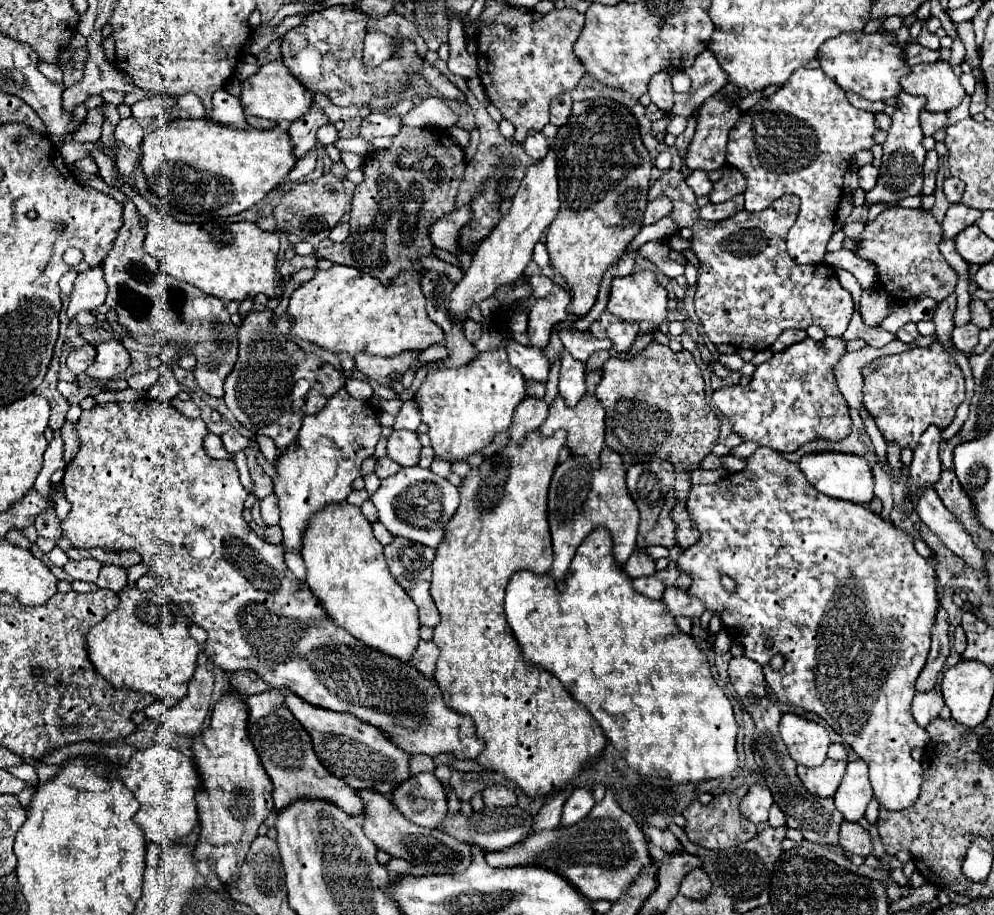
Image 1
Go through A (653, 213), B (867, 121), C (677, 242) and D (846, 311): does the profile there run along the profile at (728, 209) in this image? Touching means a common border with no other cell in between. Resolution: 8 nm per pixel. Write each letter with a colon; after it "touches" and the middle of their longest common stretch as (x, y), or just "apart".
A: apart
B: touches (744, 201)
C: apart
D: touches (719, 220)

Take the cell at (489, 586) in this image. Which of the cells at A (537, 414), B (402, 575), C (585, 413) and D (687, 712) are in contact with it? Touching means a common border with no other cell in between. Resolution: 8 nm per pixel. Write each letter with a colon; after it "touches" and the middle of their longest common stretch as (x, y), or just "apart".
A: touches (525, 438)
B: touches (431, 594)
C: touches (553, 433)
D: touches (540, 667)

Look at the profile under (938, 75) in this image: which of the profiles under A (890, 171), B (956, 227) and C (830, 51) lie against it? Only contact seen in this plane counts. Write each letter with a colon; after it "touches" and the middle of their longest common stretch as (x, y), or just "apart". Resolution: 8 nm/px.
A: touches (916, 95)
B: apart
C: touches (902, 77)

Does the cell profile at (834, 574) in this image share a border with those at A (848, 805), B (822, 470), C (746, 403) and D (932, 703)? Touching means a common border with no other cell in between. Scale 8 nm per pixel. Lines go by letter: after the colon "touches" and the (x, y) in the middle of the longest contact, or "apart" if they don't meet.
A: touches (868, 776)
B: touches (824, 493)
C: touches (773, 448)
D: touches (913, 716)

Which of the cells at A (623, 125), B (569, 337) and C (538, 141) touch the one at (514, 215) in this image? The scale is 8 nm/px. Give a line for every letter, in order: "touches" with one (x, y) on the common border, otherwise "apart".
A: touches (558, 189)
B: apart
C: touches (545, 155)

